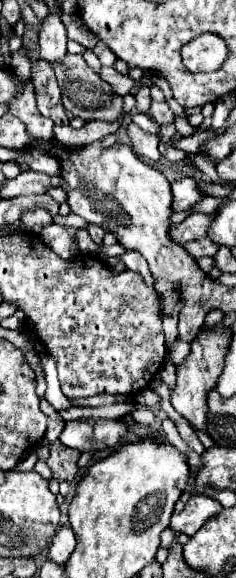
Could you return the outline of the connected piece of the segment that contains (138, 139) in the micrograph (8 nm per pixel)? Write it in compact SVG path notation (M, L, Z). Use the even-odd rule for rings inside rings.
M129 124L127 126L127 134L129 134L129 140L131 140L131 146L135 150L135 154L145 160L145 162L159 162L161 156L159 156L159 136L151 134L151 132L145 132L141 130L137 124Z

